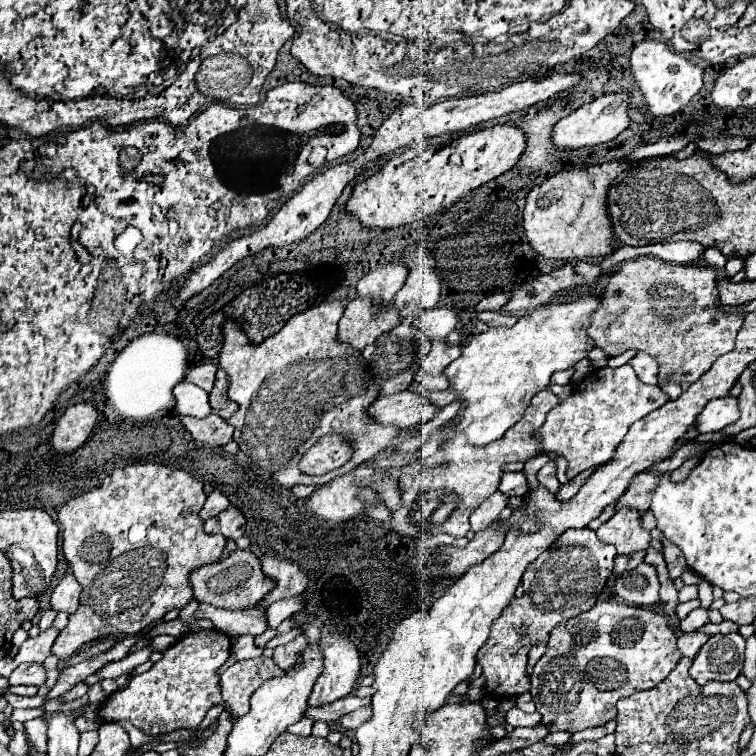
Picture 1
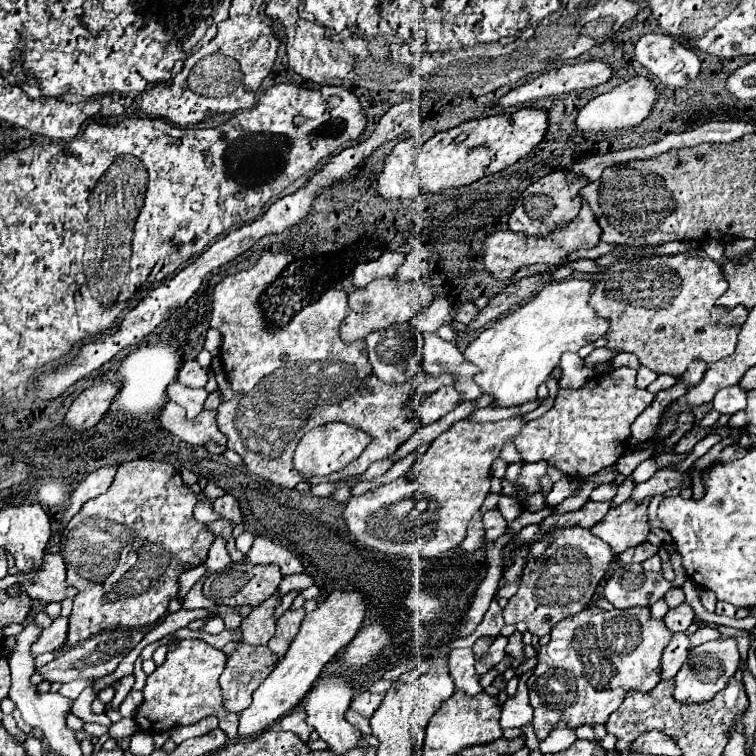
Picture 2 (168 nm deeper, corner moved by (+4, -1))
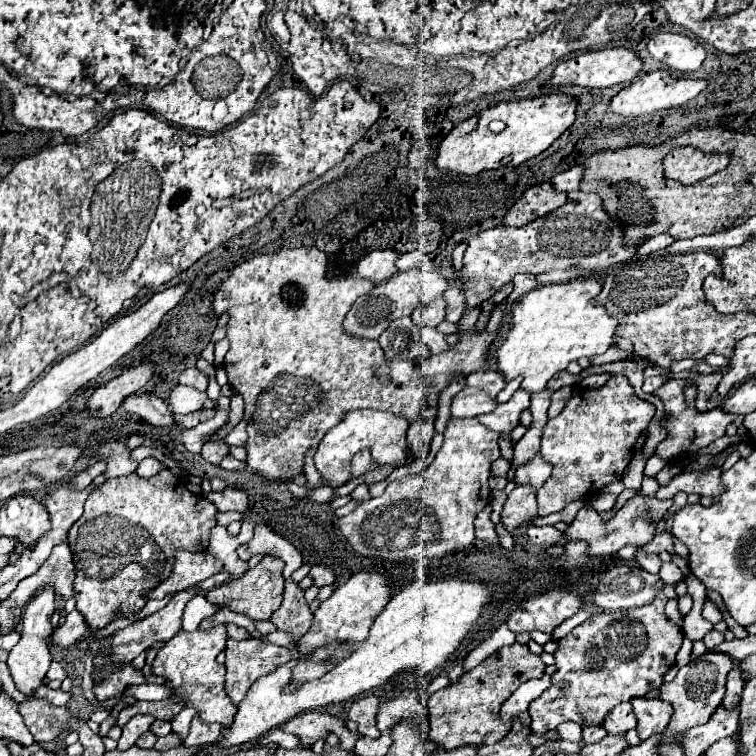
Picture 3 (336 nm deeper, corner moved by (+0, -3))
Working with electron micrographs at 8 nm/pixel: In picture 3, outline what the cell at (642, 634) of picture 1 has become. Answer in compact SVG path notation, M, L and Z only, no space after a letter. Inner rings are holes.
M664 593L656 595L656 599L648 607L628 609L628 611L614 611L614 613L598 613L574 627L566 637L558 641L554 651L556 659L556 673L552 675L550 687L530 703L530 717L532 717L532 733L544 737L548 731L556 729L564 721L576 721L580 725L602 725L604 717L624 701L632 697L644 697L648 691L660 687L664 683L666 671L674 665L676 653L682 643L682 631L664 615L666 607Z

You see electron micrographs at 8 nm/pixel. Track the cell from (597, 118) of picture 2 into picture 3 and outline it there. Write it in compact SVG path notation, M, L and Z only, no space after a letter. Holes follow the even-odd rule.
M654 71L648 75L642 75L632 85L616 93L608 103L608 113L622 115L622 117L638 117L638 115L652 115L656 111L664 111L670 107L684 105L686 101L694 99L708 83L700 79L686 79L678 75L670 75L670 71Z

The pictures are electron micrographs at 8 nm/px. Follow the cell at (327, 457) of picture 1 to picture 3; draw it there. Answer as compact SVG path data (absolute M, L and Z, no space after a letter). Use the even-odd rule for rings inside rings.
M374 409L350 411L340 421L340 425L332 427L332 431L328 431L324 435L324 439L320 441L318 451L314 455L314 465L320 471L320 475L328 479L330 485L338 487L350 479L350 459L362 449L368 449L380 465L404 463L406 451L408 451L406 429L408 429L406 419L400 419L398 415L392 415L386 411L374 411Z

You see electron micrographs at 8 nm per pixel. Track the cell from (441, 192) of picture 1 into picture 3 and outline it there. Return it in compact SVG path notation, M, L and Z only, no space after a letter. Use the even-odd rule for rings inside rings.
M562 93L542 95L534 99L520 99L512 103L498 103L456 125L440 141L434 165L440 171L458 175L478 175L480 171L488 169L518 167L530 157L536 157L538 153L546 151L574 123L576 119L574 113L576 113L576 99ZM494 119L500 119L504 123L504 129L500 133L488 131L488 123Z

